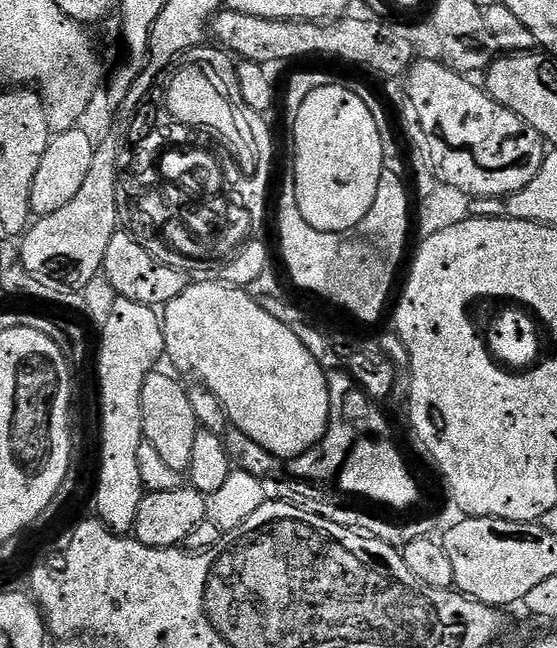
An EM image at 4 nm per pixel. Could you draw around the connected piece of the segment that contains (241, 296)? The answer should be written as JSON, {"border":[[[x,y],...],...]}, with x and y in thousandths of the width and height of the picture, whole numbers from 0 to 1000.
{"border":[[[400,435],[339,437],[338,446],[320,454],[312,466],[293,471],[291,495],[294,542],[318,568],[314,573],[346,574],[359,585],[354,588],[395,616],[420,659],[452,676],[463,688],[501,707],[530,707],[571,685],[585,670],[592,645],[585,569],[564,559],[564,546],[542,534],[521,500],[485,491],[460,458],[447,457],[440,446]]]}

